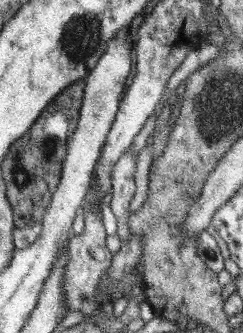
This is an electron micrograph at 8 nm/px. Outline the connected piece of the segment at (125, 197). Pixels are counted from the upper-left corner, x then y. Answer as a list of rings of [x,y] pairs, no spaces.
[[[131,145],[117,160],[117,164],[113,166],[112,173],[112,193],[111,209],[117,220],[117,235],[121,243],[131,240],[133,236],[130,234],[128,221],[131,217],[129,206],[136,192],[134,182],[135,161],[137,154],[132,153]]]

